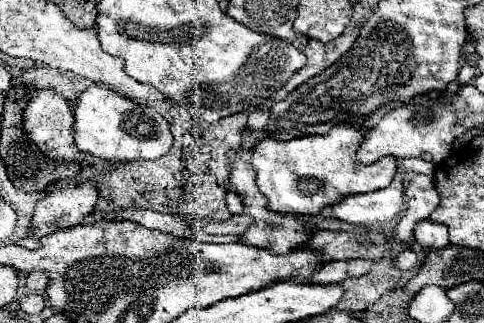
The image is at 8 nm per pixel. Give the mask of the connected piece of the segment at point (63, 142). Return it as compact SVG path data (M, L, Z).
M53 89L38 91L38 94L30 99L28 109L24 109L24 125L22 125L24 131L40 147L40 151L54 161L64 161L64 163L84 161L84 153L76 149L72 125L74 125L74 116L69 102Z

